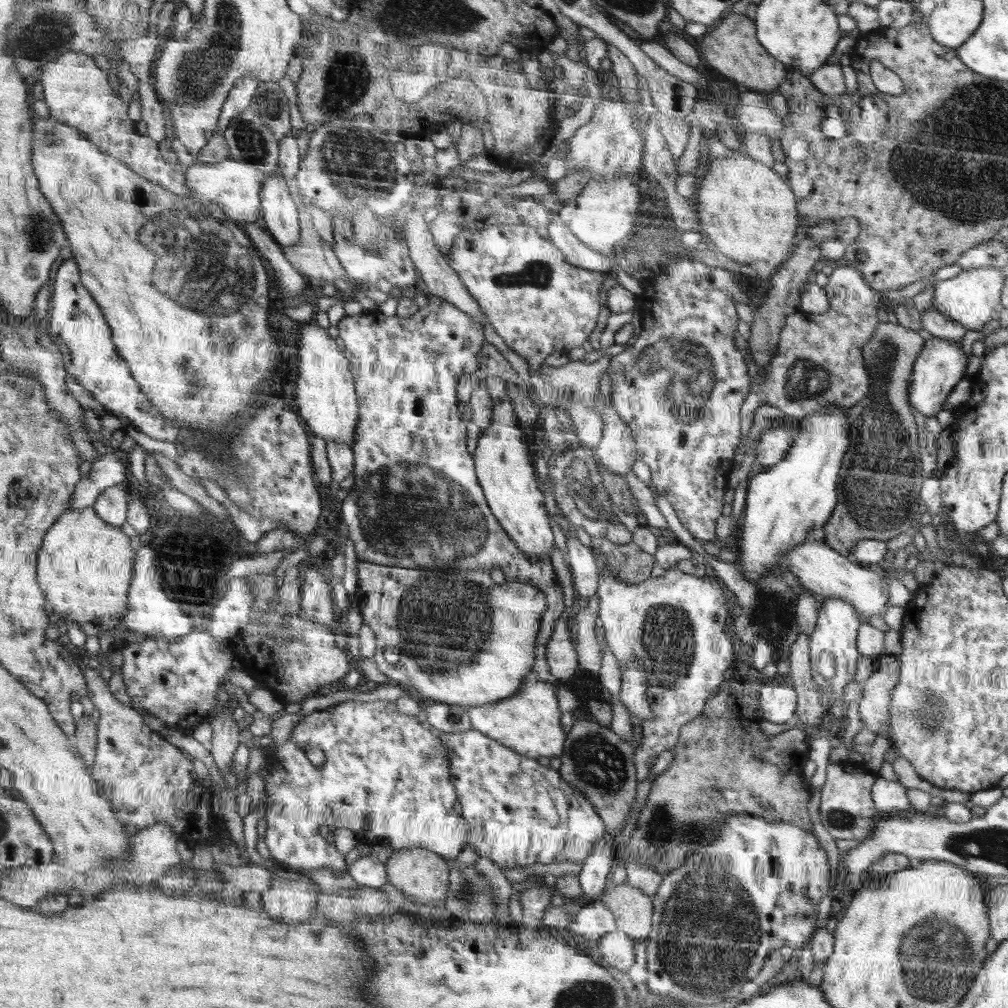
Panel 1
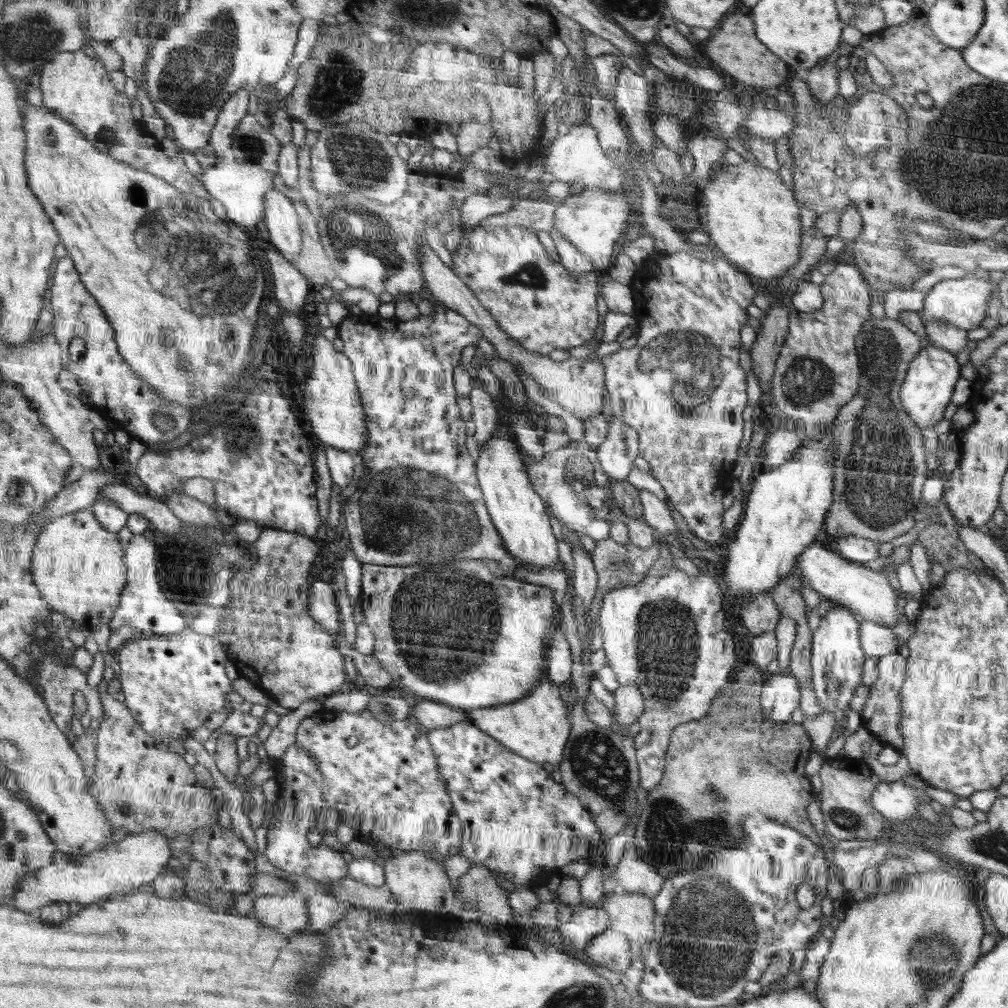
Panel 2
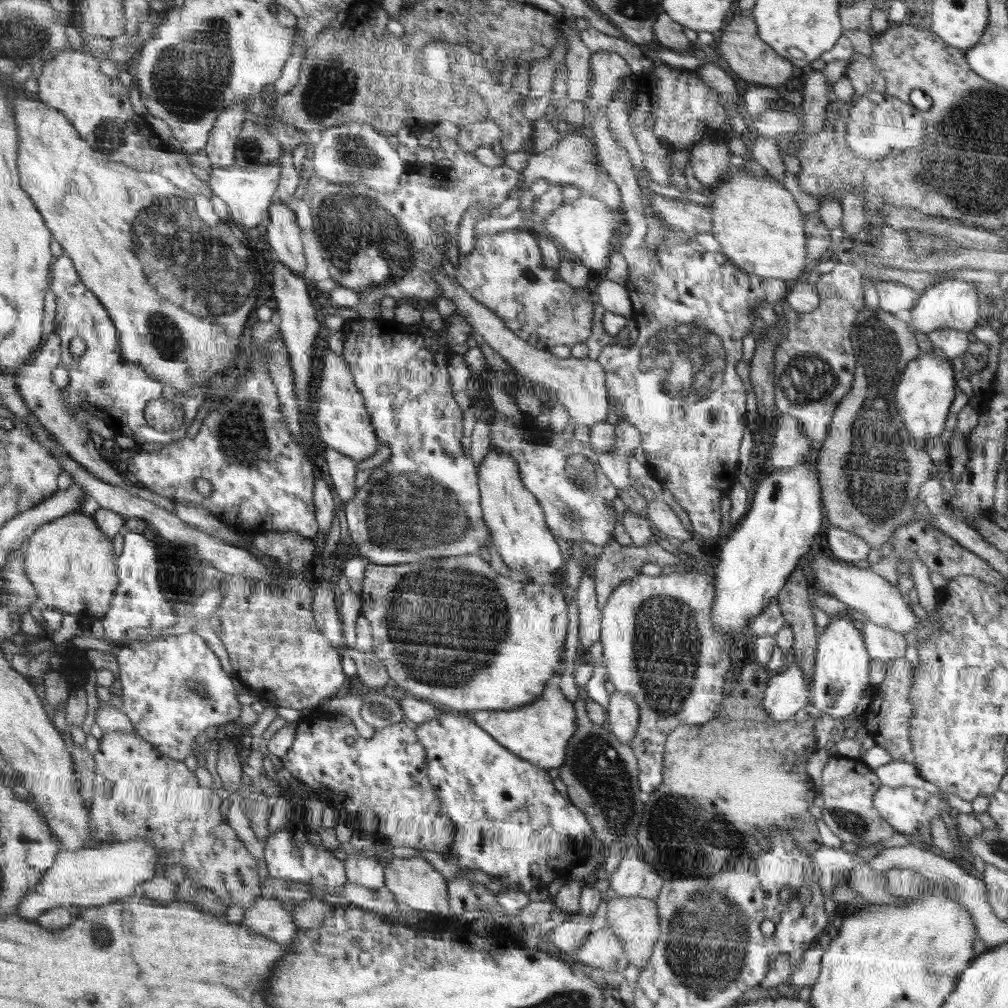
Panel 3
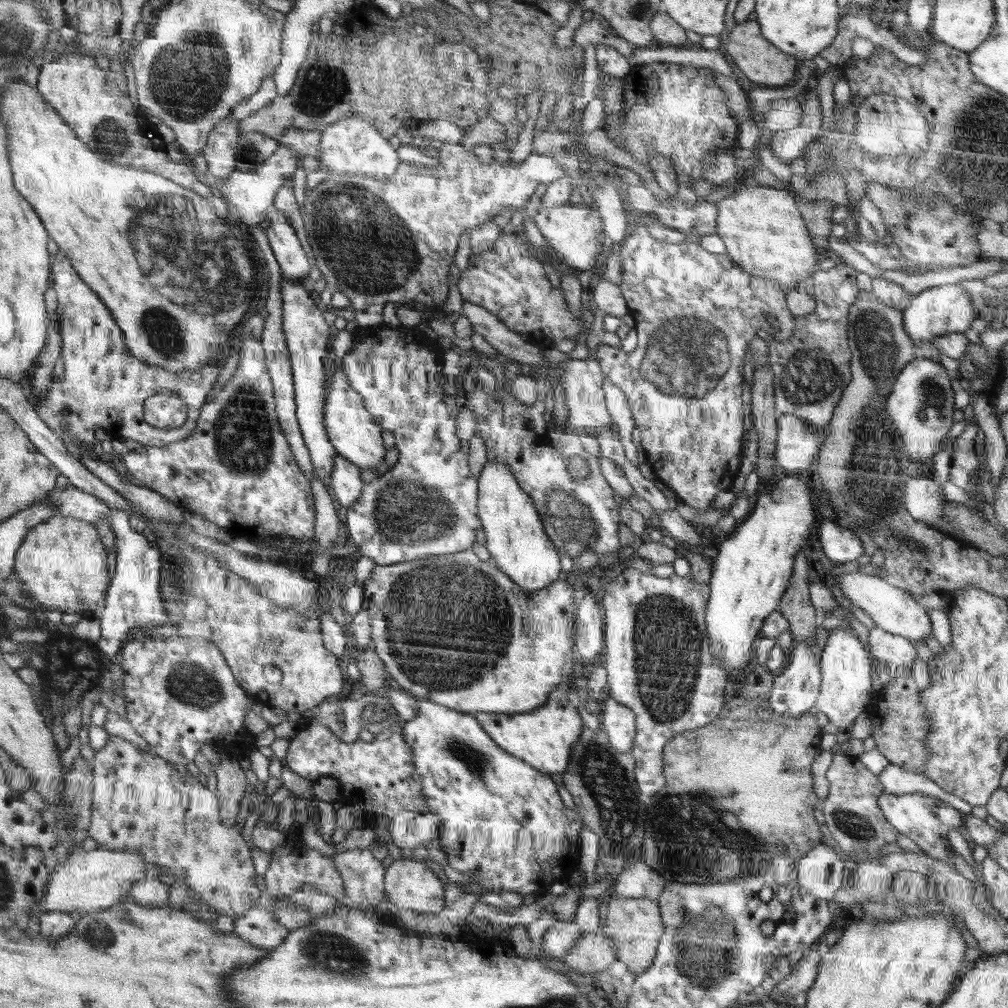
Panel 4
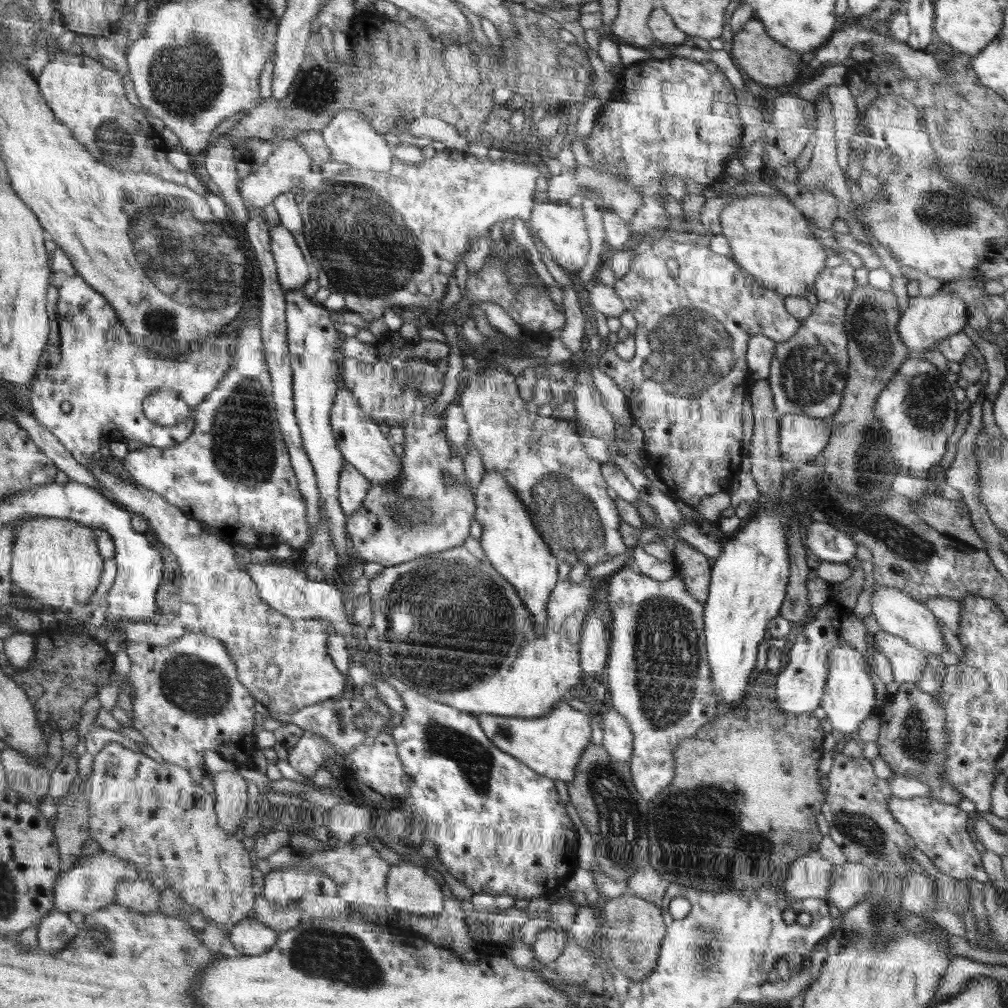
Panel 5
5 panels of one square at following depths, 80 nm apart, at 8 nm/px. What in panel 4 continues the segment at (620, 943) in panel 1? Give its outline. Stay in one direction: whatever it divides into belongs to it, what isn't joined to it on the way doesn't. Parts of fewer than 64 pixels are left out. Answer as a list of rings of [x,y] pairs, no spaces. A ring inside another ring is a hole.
[[[603,928],[584,933],[577,938],[575,945],[563,959],[566,966],[583,975],[606,970],[619,961],[613,940],[605,934]]]

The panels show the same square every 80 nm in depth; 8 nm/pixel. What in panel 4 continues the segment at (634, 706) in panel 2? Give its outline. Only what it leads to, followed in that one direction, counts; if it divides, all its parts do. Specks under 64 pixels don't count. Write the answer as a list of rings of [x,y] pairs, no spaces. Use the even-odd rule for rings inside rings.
[[[609,696],[605,703],[604,712],[600,718],[601,727],[607,732],[611,745],[618,752],[628,753],[632,748],[637,731],[636,715],[630,708],[622,706]]]

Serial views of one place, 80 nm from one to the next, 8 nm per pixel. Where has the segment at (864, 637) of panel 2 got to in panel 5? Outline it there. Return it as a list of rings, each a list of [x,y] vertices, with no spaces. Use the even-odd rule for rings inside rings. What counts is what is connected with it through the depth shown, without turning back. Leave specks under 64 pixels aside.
[[[878,631],[869,639],[880,654],[890,661],[895,685],[903,682],[917,683],[926,666],[926,652],[912,646],[898,636]]]

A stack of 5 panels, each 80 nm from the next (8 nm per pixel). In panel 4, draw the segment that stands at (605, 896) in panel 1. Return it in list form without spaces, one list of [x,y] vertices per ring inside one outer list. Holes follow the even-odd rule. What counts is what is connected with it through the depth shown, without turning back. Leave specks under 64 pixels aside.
[[[616,896],[609,902],[607,912],[607,924],[618,924],[618,926],[628,926],[628,930],[620,944],[615,945],[615,950],[619,961],[623,961],[630,972],[642,974],[648,970],[655,960],[656,949],[660,937],[664,934],[664,925],[661,919],[661,912],[658,912],[658,906],[649,898],[626,898]]]

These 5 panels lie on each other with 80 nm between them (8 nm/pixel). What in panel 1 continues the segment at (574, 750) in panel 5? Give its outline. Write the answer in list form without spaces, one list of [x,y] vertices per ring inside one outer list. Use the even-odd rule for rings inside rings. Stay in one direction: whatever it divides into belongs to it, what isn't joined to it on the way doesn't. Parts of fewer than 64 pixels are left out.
[[[527,677],[523,690],[510,699],[500,700],[496,703],[484,704],[469,708],[469,719],[472,729],[487,733],[489,737],[501,741],[508,748],[524,756],[538,759],[541,756],[548,758],[563,754],[565,747],[564,730],[560,728],[560,710],[554,686],[548,682],[538,681]]]

